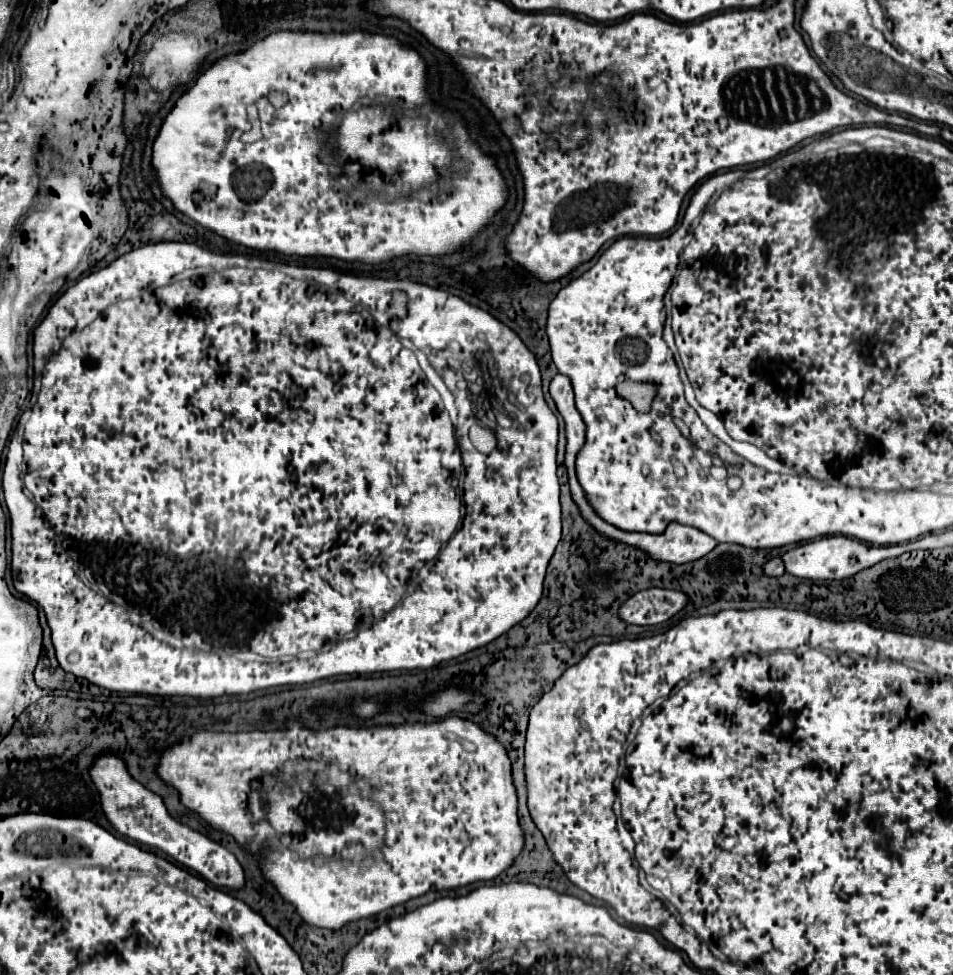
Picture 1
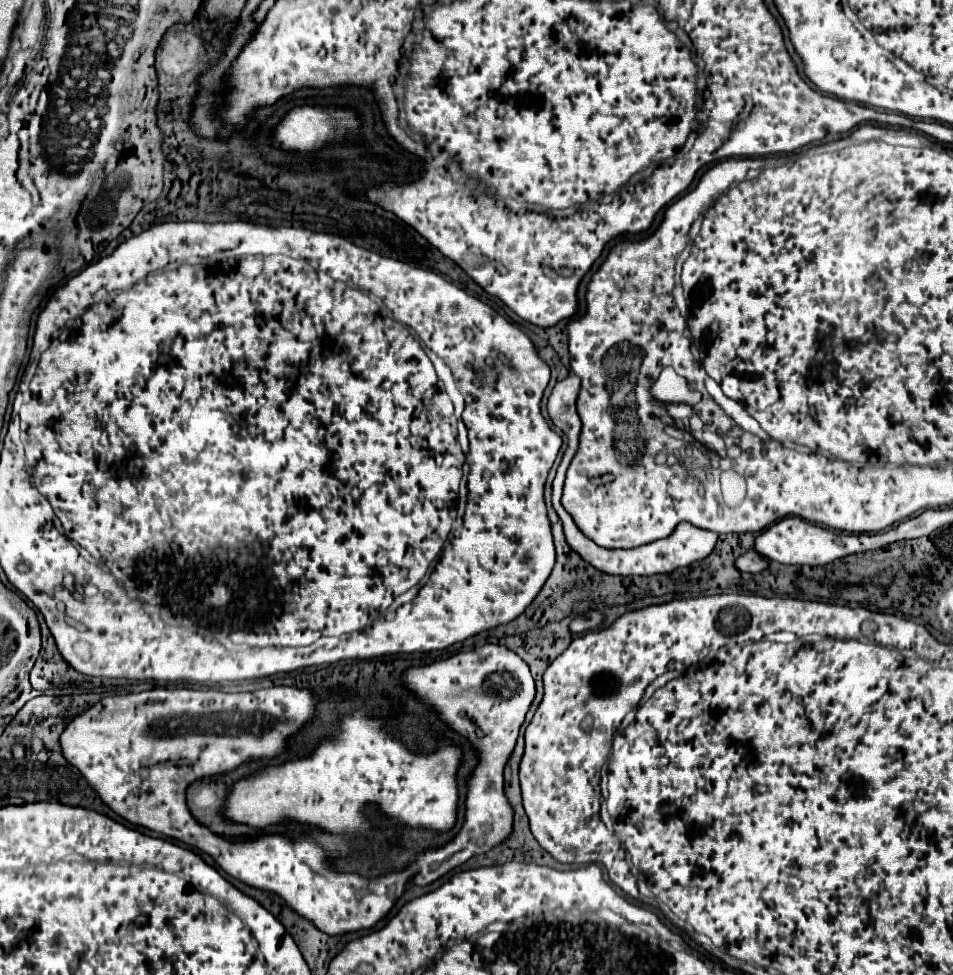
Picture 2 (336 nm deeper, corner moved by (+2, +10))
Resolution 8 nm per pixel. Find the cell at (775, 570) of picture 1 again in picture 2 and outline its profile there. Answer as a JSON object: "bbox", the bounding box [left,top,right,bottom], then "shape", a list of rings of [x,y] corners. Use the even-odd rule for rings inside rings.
{"bbox":[735,550,769,574],"shape":[[[749,550],[735,560],[735,568],[739,568],[741,572],[751,572],[751,574],[757,574],[757,572],[765,570],[767,564],[769,564],[769,560],[759,556],[755,550]]]}

